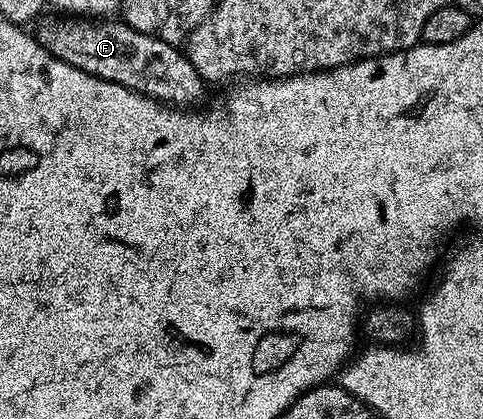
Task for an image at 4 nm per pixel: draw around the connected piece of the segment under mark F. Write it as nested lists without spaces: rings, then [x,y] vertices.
[[[62,18],[59,24],[50,28],[44,43],[57,60],[68,62],[90,76],[99,76],[116,82],[133,92],[142,92],[171,106],[194,106],[208,91],[196,66],[186,56],[181,47],[164,42],[155,36],[140,34],[140,30],[130,27],[117,19],[106,18],[101,22],[91,22],[86,18]]]

